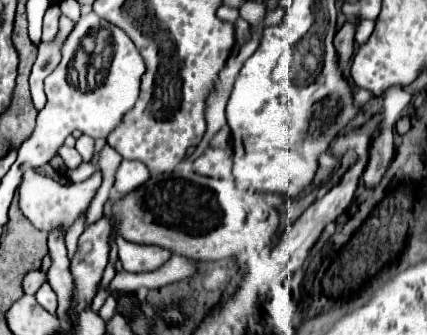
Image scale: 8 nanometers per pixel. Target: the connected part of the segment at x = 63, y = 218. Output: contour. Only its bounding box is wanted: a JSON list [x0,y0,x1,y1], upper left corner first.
[18,170,102,232]

